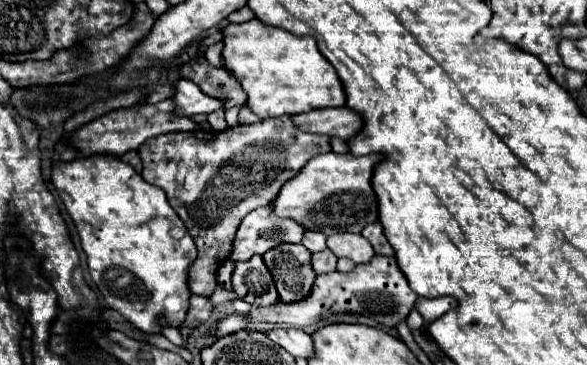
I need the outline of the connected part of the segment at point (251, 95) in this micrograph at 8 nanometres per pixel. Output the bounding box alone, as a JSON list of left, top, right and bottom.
[221,18,345,120]

